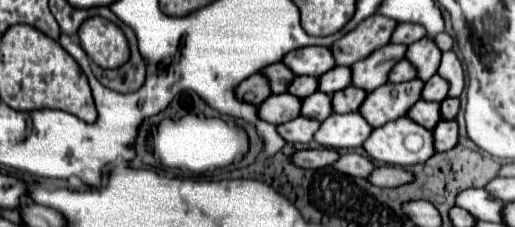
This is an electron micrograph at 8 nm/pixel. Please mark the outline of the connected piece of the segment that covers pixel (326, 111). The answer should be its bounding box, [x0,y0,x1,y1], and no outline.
[302,91,332,121]

